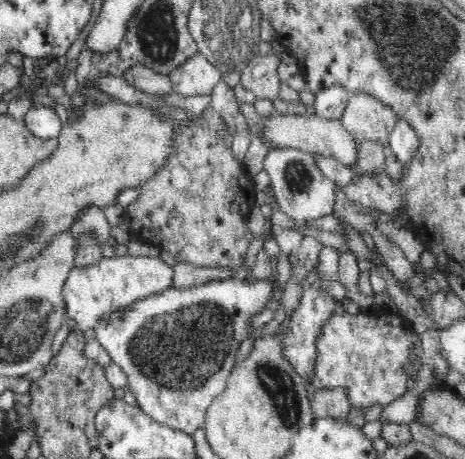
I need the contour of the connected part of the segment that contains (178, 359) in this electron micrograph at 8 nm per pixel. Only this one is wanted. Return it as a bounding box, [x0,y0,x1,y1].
[90,278,278,436]

